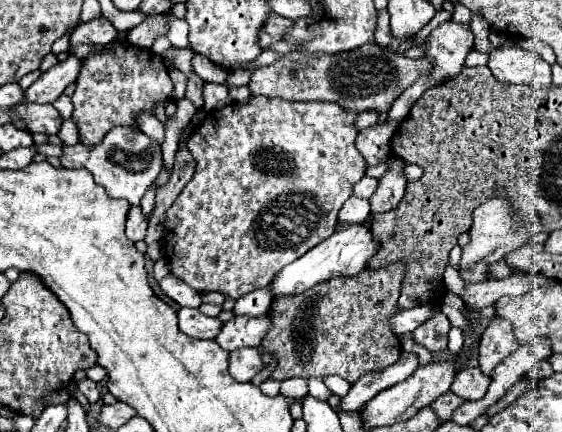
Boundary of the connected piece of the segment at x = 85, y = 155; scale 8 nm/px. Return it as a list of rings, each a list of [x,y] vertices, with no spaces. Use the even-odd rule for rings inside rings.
[[[113,128],[95,148],[87,148],[83,144],[63,146],[63,154],[59,160],[65,168],[87,168],[95,176],[95,182],[105,186],[109,196],[125,198],[133,206],[139,206],[145,190],[155,182],[163,164],[161,144],[149,140],[143,132],[135,132],[129,128]]]

